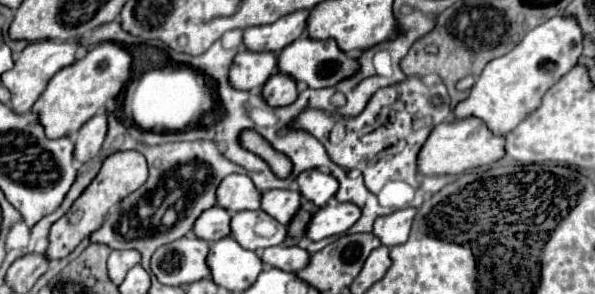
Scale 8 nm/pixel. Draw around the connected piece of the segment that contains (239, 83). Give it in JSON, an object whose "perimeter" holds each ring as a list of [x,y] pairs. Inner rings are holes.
{"perimeter":[[[239,50],[231,62],[229,82],[237,90],[261,88],[267,78],[273,74],[277,58],[273,52],[249,52]]]}

